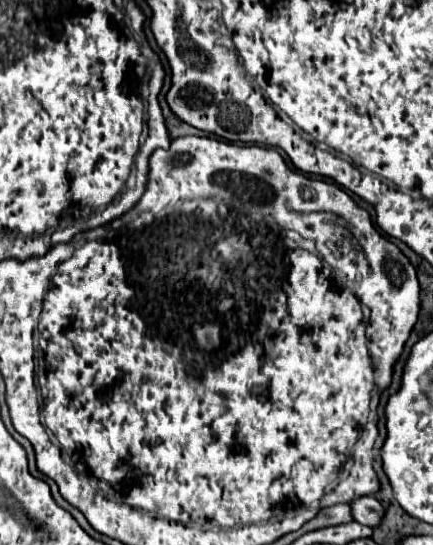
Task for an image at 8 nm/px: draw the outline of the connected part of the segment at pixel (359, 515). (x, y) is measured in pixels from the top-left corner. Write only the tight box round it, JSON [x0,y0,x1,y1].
[349,496,383,526]

